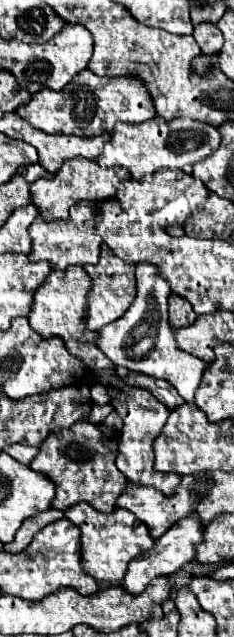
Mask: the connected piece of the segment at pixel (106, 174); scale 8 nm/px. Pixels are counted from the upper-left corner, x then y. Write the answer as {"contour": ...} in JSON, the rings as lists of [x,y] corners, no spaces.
{"contour":[[[73,157],[63,161],[61,169],[51,179],[37,179],[29,191],[31,191],[31,203],[41,211],[43,221],[67,221],[67,211],[71,205],[79,201],[97,201],[97,199],[109,199],[115,195],[115,185],[121,179],[130,177],[127,169],[122,167],[109,167],[103,169],[95,165],[95,161],[89,161],[85,157]]]}

